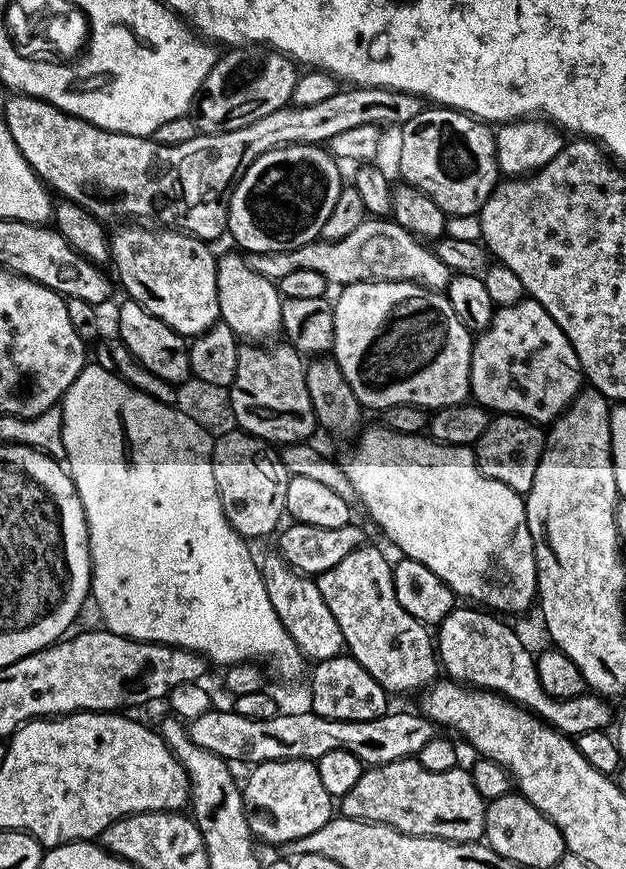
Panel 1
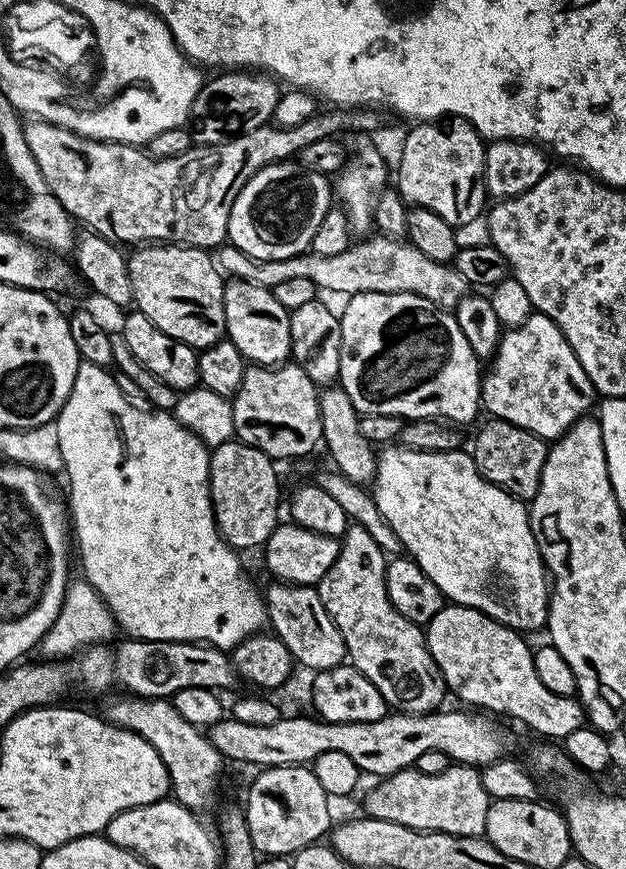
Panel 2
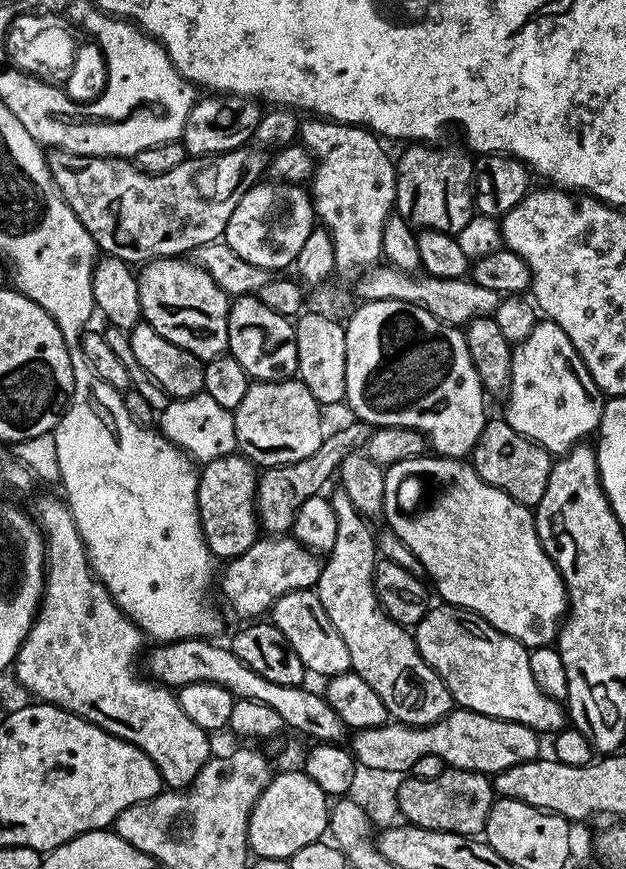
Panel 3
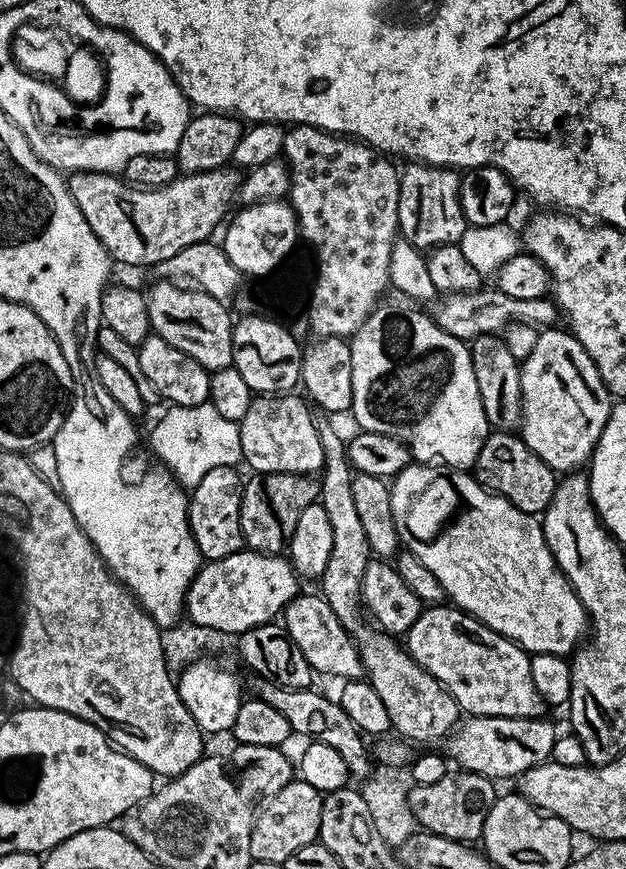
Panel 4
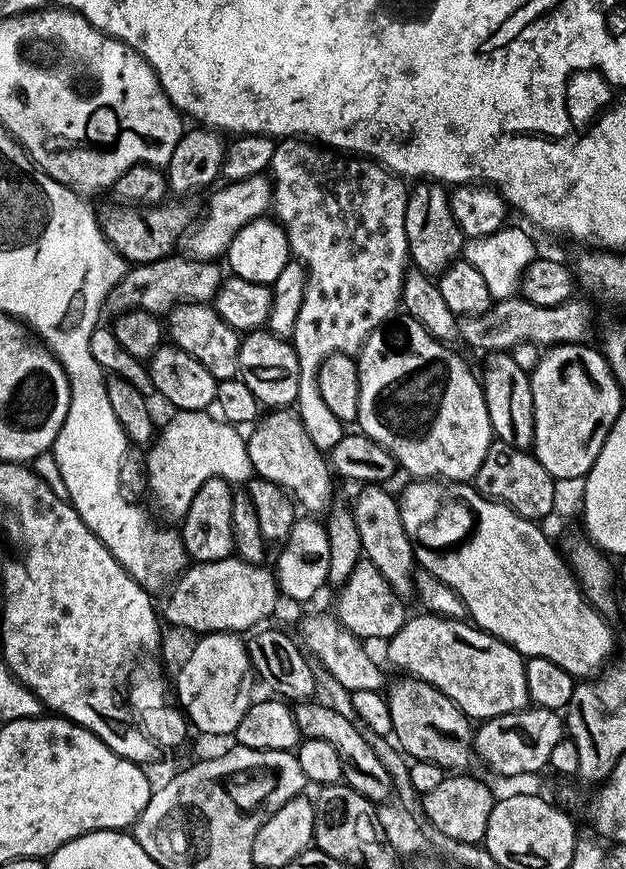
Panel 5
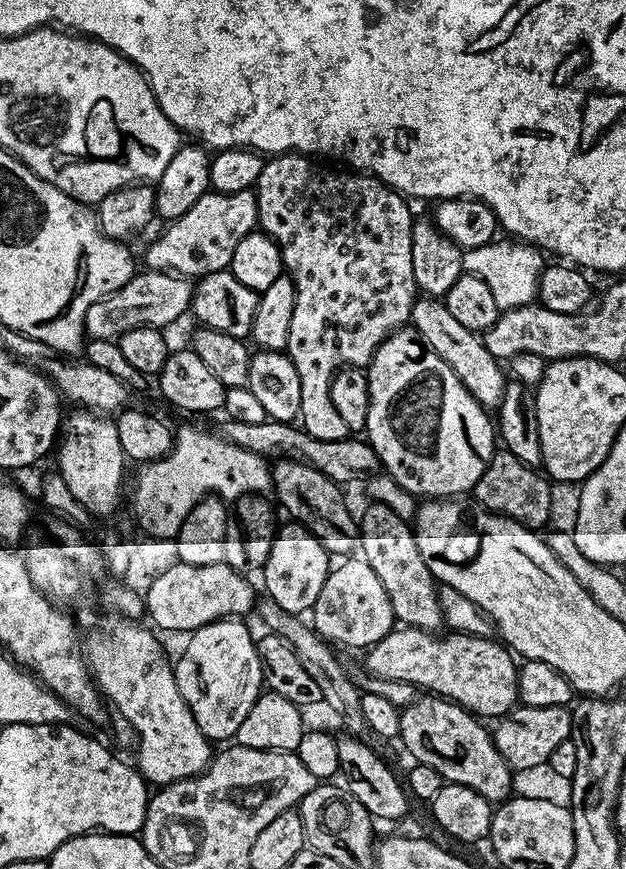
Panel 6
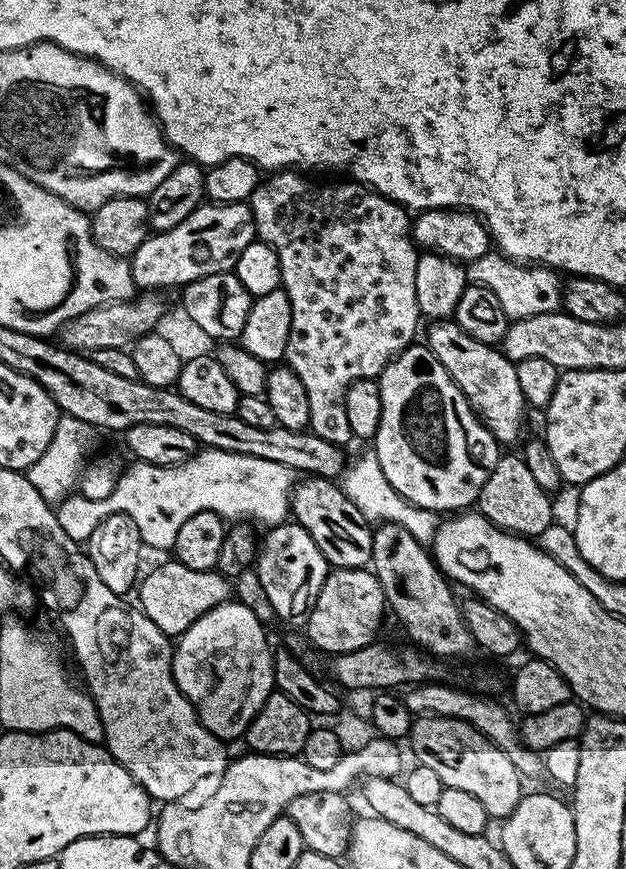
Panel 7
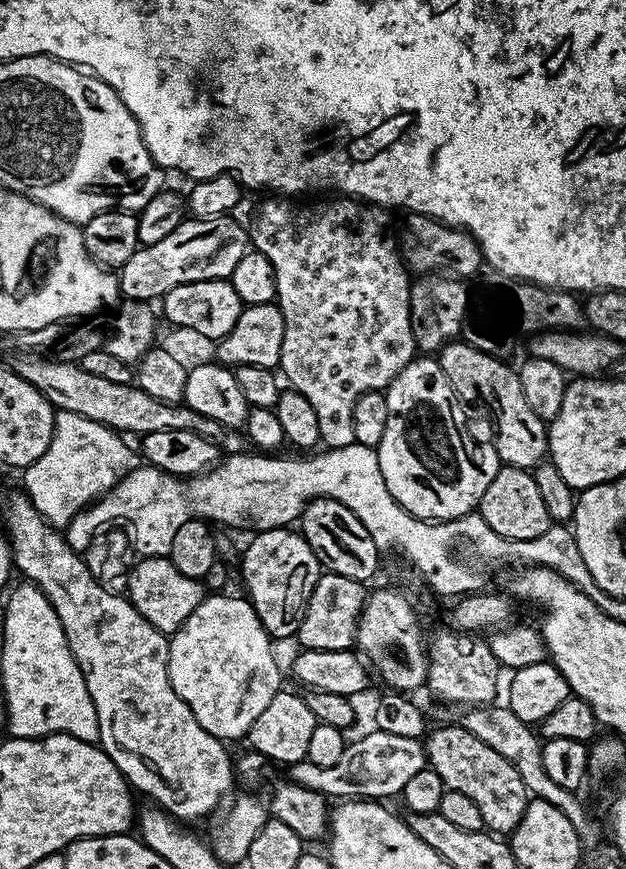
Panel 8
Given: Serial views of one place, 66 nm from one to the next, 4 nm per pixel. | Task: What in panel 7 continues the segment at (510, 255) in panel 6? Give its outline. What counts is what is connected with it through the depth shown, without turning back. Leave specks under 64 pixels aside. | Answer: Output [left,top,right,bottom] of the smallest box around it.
[465,252,563,321]

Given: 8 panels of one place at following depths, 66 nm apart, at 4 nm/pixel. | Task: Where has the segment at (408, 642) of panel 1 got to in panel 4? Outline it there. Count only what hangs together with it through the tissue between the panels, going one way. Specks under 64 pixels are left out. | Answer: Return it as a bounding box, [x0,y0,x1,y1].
[318,423,462,746]

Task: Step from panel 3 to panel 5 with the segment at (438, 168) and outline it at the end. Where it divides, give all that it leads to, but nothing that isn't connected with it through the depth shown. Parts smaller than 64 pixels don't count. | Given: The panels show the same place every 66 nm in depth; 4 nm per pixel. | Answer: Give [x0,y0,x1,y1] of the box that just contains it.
[406,182,466,277]

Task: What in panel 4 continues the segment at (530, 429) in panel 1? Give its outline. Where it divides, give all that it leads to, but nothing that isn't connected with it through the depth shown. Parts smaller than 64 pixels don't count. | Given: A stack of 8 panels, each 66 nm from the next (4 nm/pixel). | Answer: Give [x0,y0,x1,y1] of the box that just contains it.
[474,431,558,514]

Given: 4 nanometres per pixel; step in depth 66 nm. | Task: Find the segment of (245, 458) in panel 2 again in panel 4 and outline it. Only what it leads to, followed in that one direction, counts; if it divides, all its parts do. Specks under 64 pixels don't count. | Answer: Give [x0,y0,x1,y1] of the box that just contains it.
[188,466,245,561]

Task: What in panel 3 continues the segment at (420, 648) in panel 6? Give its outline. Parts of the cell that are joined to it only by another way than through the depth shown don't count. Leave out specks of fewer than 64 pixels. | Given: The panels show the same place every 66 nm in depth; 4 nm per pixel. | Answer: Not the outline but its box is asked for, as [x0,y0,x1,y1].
[414,603,565,734]

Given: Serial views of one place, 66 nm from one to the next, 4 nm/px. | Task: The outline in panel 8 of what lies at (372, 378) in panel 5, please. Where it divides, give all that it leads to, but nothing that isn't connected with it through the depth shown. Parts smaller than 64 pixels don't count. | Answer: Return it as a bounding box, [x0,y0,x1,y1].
[376,354,502,520]

